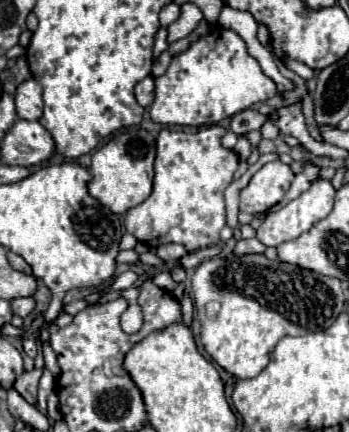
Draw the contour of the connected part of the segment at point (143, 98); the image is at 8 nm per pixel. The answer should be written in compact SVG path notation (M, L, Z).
M147 76L135 86L135 98L143 108L147 108L153 102L153 76Z

